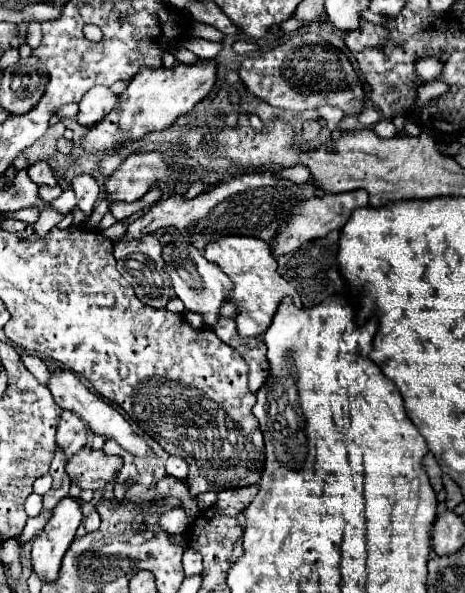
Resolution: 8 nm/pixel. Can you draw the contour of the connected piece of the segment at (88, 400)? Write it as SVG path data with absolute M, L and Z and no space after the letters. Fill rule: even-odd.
M53 370L51 382L49 382L49 390L53 394L53 400L63 410L71 410L77 416L81 416L89 424L89 428L93 430L95 436L103 436L105 440L115 440L123 450L127 450L129 454L133 454L137 458L149 458L149 454L153 452L151 446L147 446L145 440L139 434L135 434L135 430L129 426L129 422L109 402L97 398L71 370Z

